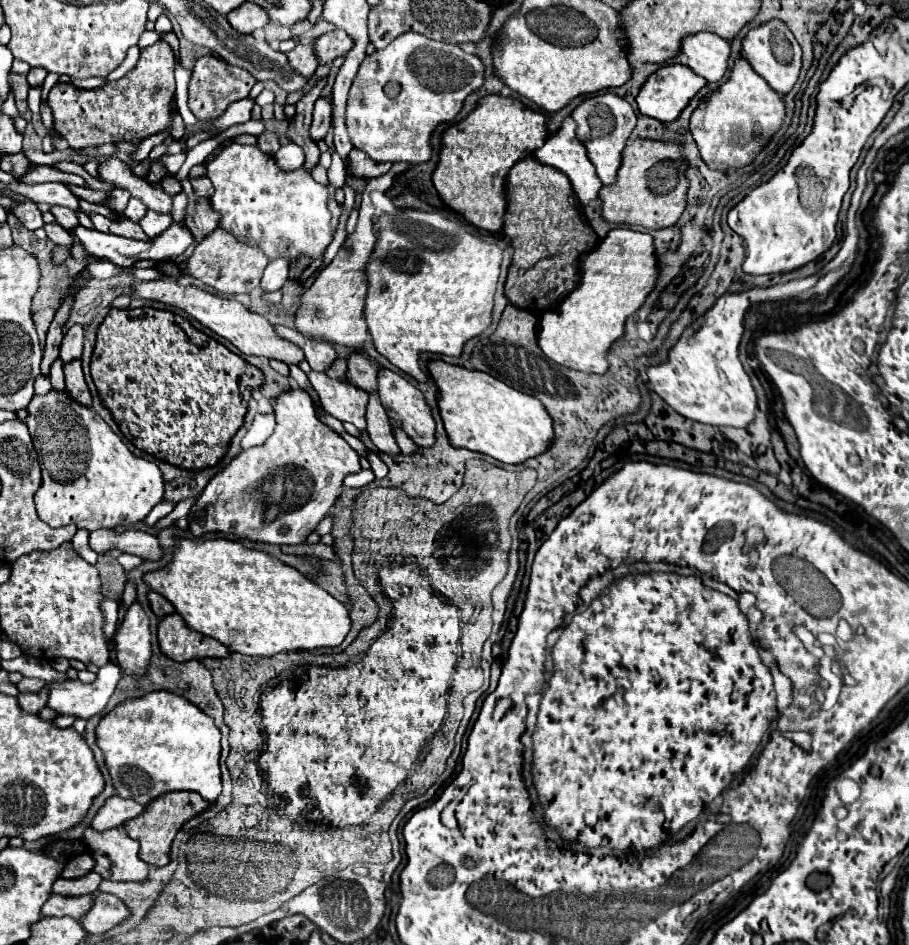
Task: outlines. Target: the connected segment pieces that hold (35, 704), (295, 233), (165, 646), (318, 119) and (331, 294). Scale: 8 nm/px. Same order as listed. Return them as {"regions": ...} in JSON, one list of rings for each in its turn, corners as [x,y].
{"regions":[[[[44,688],[40,694],[38,692],[34,692],[34,694],[20,694],[18,696],[18,702],[22,704],[20,708],[24,712],[32,712],[32,714],[40,712],[46,706],[46,692],[48,692],[48,688]]],[[[230,144],[208,164],[208,178],[216,188],[210,202],[214,210],[222,214],[220,228],[232,232],[238,240],[260,248],[270,260],[316,260],[332,242],[328,190],[314,182],[304,168],[284,172],[278,168],[274,156],[264,154],[258,146]]],[[[170,614],[160,620],[158,642],[160,642],[160,650],[176,662],[226,658],[230,654],[230,650],[224,644],[218,644],[218,640],[202,636],[200,632],[188,628],[180,614]]],[[[320,98],[314,106],[314,118],[312,118],[312,126],[310,126],[310,138],[314,142],[320,142],[326,138],[330,128],[330,102]]],[[[394,164],[392,170],[380,178],[368,180],[364,194],[362,194],[362,206],[360,216],[354,234],[346,236],[344,244],[340,246],[336,258],[320,272],[320,276],[314,280],[314,284],[304,292],[302,306],[296,314],[296,328],[302,334],[308,336],[320,336],[334,344],[346,344],[354,350],[360,350],[364,338],[368,336],[366,318],[364,318],[364,300],[366,300],[366,260],[370,258],[370,252],[374,250],[376,236],[372,232],[372,216],[374,216],[374,204],[370,200],[372,192],[384,192],[392,186],[394,178],[402,172],[410,170],[414,164]]]]}

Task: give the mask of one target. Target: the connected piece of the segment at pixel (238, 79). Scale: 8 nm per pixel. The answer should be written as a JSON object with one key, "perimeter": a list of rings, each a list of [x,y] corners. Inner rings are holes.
{"perimeter":[[[202,56],[192,72],[190,86],[188,86],[188,108],[192,108],[192,114],[198,120],[216,120],[224,114],[228,104],[248,98],[252,86],[256,84],[256,78],[246,72],[244,68],[234,68],[232,64],[226,64],[218,56]]]}

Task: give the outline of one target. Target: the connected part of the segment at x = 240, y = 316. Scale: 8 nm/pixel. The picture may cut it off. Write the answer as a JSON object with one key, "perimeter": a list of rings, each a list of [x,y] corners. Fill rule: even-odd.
{"perimeter":[[[162,278],[162,280],[154,280],[154,282],[142,282],[134,290],[130,290],[128,294],[132,298],[148,298],[148,300],[164,302],[164,304],[170,304],[170,306],[176,306],[176,308],[184,310],[186,314],[190,314],[192,318],[196,318],[200,324],[204,324],[212,332],[216,332],[218,336],[222,336],[228,342],[232,342],[242,354],[266,356],[266,358],[282,360],[286,364],[300,364],[304,360],[304,352],[302,352],[300,346],[296,346],[290,340],[280,338],[278,332],[274,330],[274,326],[264,316],[258,316],[258,314],[246,310],[234,298],[214,296],[214,294],[208,294],[208,292],[196,288],[196,286],[180,286],[172,278]]]}

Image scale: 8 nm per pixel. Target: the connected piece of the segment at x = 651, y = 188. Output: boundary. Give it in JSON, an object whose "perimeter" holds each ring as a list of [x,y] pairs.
{"perimeter":[[[630,140],[624,148],[618,180],[600,190],[602,216],[612,224],[642,226],[646,230],[660,230],[674,226],[686,208],[688,192],[688,160],[682,146],[668,140]]]}

